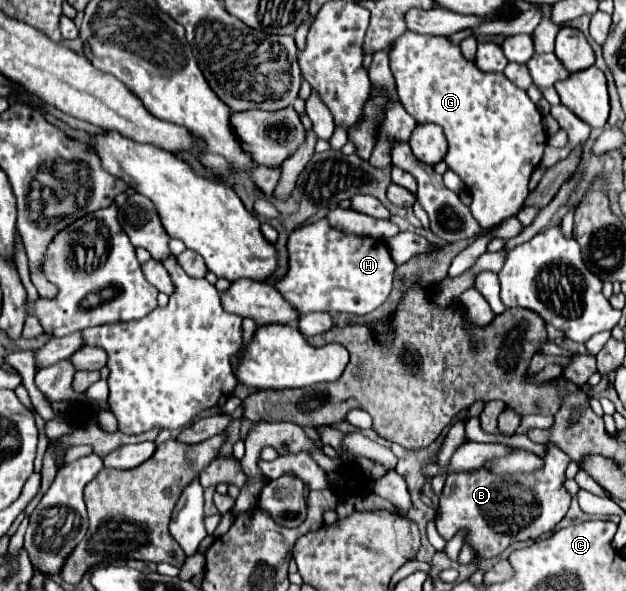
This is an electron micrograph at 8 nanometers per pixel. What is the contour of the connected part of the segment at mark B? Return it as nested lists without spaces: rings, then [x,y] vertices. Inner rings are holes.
[[[553,443],[547,445],[543,467],[535,473],[493,473],[491,469],[479,469],[473,473],[449,475],[435,513],[437,533],[449,541],[457,531],[465,529],[465,543],[475,551],[475,565],[481,559],[497,557],[515,543],[515,539],[537,539],[555,529],[571,505],[571,495],[565,491],[563,481],[565,465],[561,465],[561,449]]]

